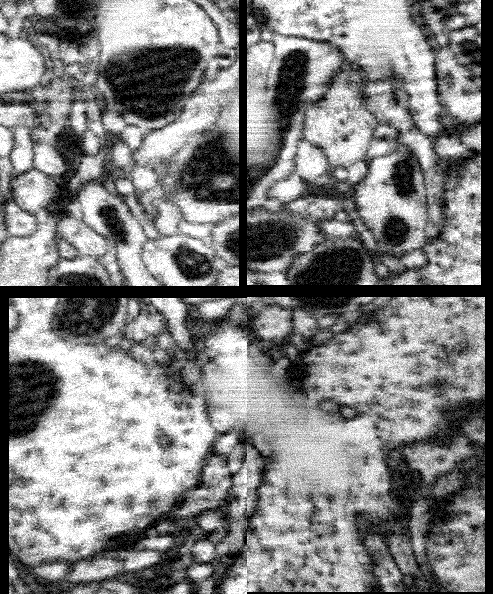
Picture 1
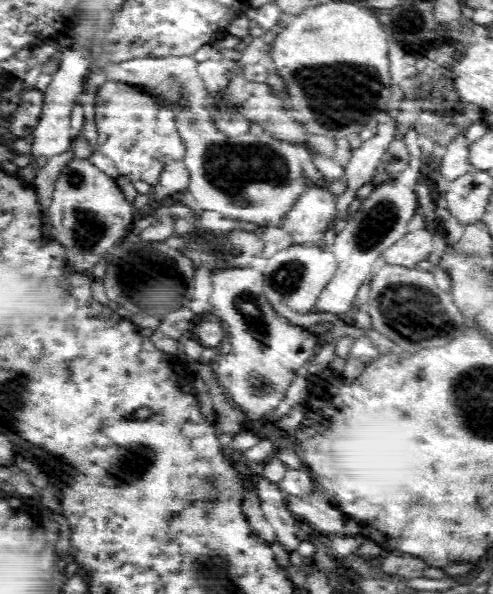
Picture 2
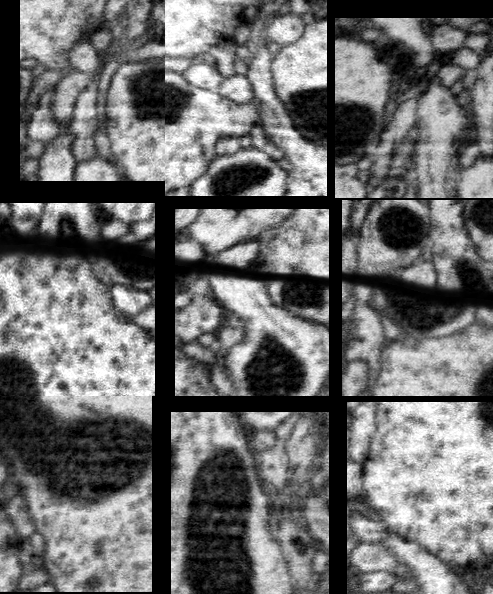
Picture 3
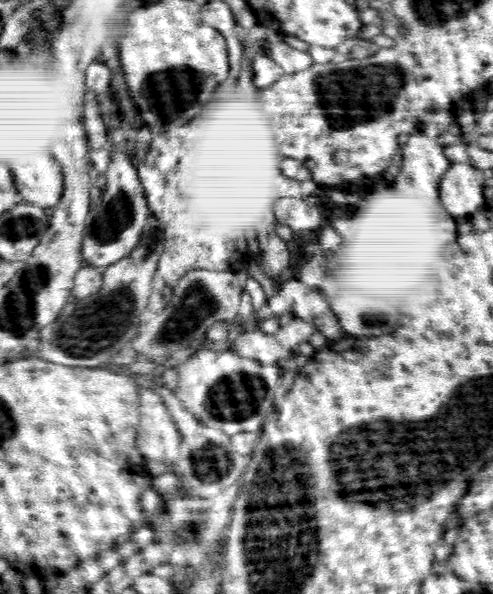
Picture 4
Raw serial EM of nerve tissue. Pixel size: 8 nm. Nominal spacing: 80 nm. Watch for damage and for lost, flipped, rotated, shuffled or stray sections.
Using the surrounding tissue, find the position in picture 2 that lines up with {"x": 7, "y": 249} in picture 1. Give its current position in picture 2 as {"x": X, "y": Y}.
{"x": 486, "y": 259}

